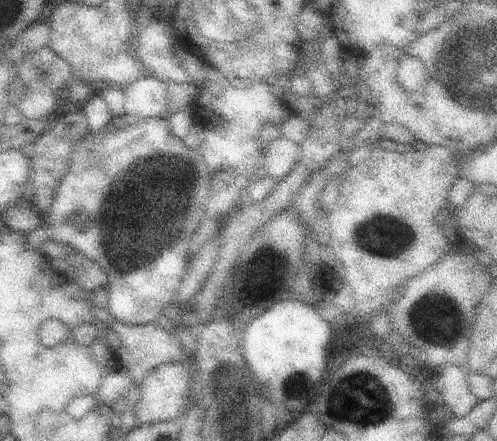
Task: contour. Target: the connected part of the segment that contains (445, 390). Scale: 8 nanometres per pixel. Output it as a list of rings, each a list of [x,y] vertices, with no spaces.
[[[445,366],[443,370],[435,372],[435,380],[439,386],[439,392],[443,396],[443,404],[449,406],[453,412],[453,418],[465,418],[481,400],[477,400],[475,394],[471,394],[467,384],[467,370],[461,366]]]

